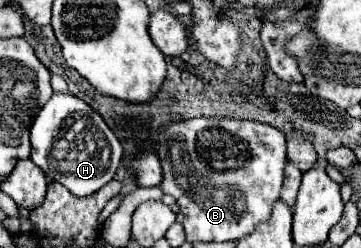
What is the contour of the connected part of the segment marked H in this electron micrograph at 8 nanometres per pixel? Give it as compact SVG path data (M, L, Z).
M53 93L43 105L31 127L31 147L31 161L77 197L91 195L107 185L123 161L123 149L115 133L89 103L73 93Z

